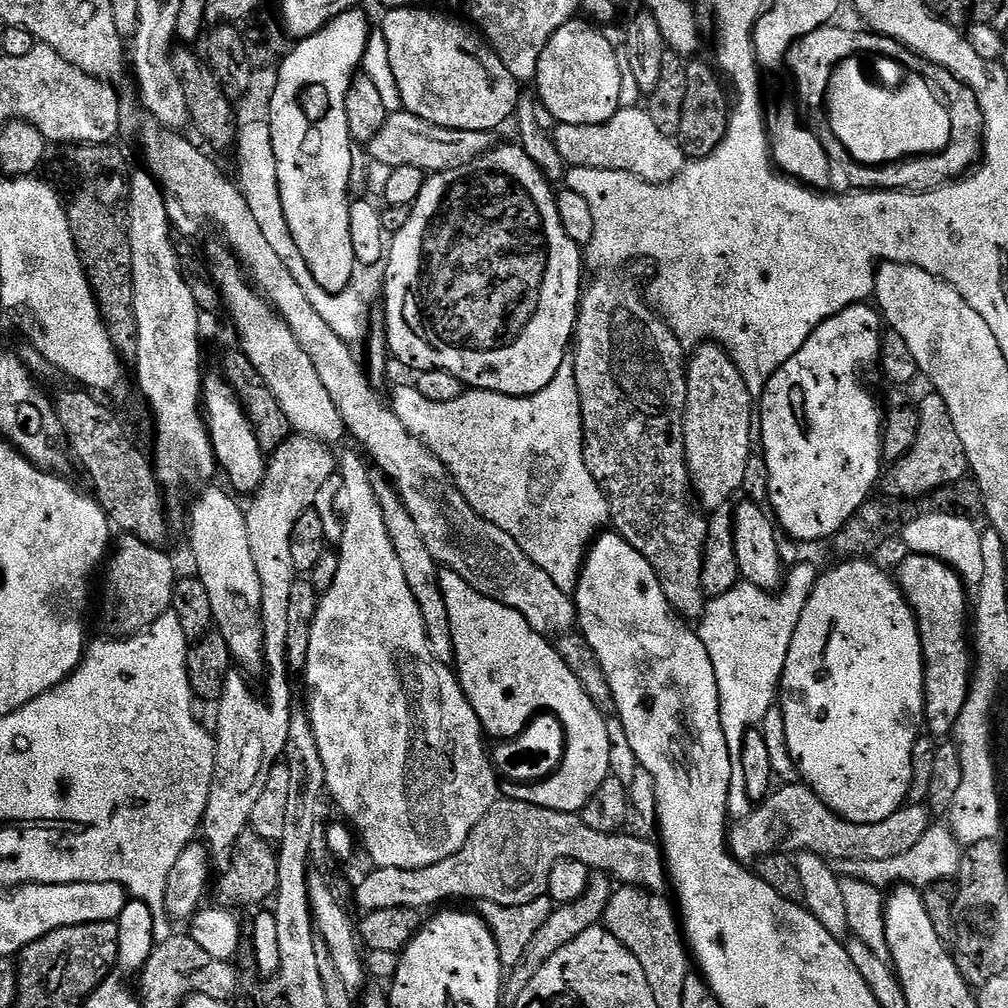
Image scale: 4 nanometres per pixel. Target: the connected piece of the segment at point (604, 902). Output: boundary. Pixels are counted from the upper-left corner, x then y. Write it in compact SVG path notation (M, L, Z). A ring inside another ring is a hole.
M600 874L589 881L587 890L574 903L557 905L553 909L547 921L539 927L538 932L534 934L529 945L526 946L526 951L522 954L522 958L511 967L510 979L507 981L502 994L502 1000L505 1005L514 1006L516 1004L518 998L522 996L523 990L526 990L529 985L530 979L534 978L534 974L541 969L545 961L557 953L558 949L573 941L574 938L578 938L579 934L595 927L603 919L613 891L611 879Z

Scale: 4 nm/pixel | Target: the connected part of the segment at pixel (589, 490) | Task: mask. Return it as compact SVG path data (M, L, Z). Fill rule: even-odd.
M564 370L556 374L555 378L551 380L550 386L546 386L541 392L536 392L530 397L504 396L500 392L468 390L462 396L454 398L452 402L432 402L427 401L412 386L408 386L408 388L404 388L400 392L401 398L408 403L409 410L412 412L420 412L420 417L416 420L416 428L414 427L415 435L423 441L424 447L436 455L444 463L445 467L448 468L452 479L456 481L462 495L465 496L468 504L474 509L477 515L483 517L496 527L501 528L501 530L508 532L509 536L514 538L519 548L539 568L546 570L546 574L550 574L550 578L563 592L569 594L575 593L576 581L580 578L580 570L584 567L584 558L592 541L601 535L602 529L610 520L608 497L605 496L604 489L591 476L590 470L587 469L587 464L584 461L586 445L583 440L583 425L578 422L572 425L572 412L574 416L574 410L573 407L572 410L568 407L568 403L572 405L577 403L577 392L578 386L576 385L575 373L570 370Z

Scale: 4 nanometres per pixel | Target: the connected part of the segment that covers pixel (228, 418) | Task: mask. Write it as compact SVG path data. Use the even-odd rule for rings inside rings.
M207 377L203 381L202 406L219 467L223 471L224 469L226 470L231 484L238 491L249 492L249 494L257 491L264 479L266 456L260 449L260 441L258 440L256 432L253 430L252 424L249 422L248 417L244 412L243 404L240 403L240 399L236 395L234 387L223 377Z

